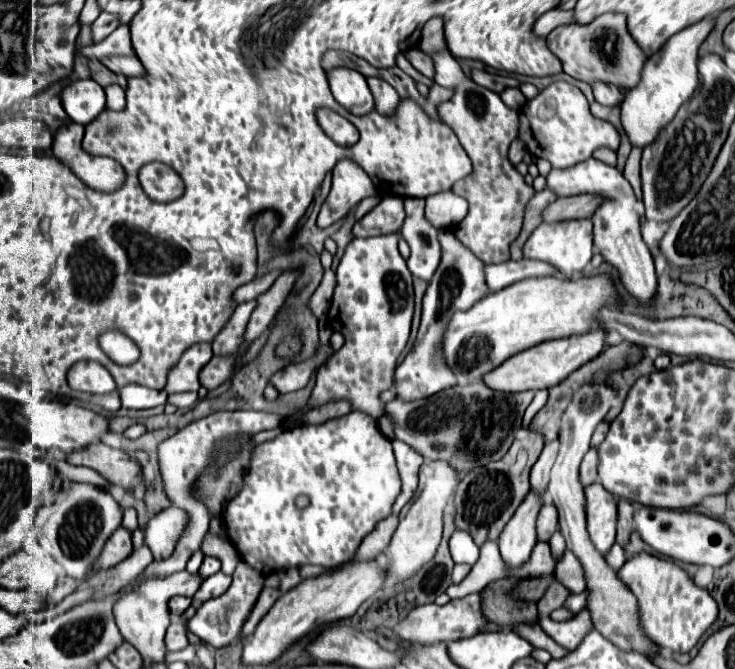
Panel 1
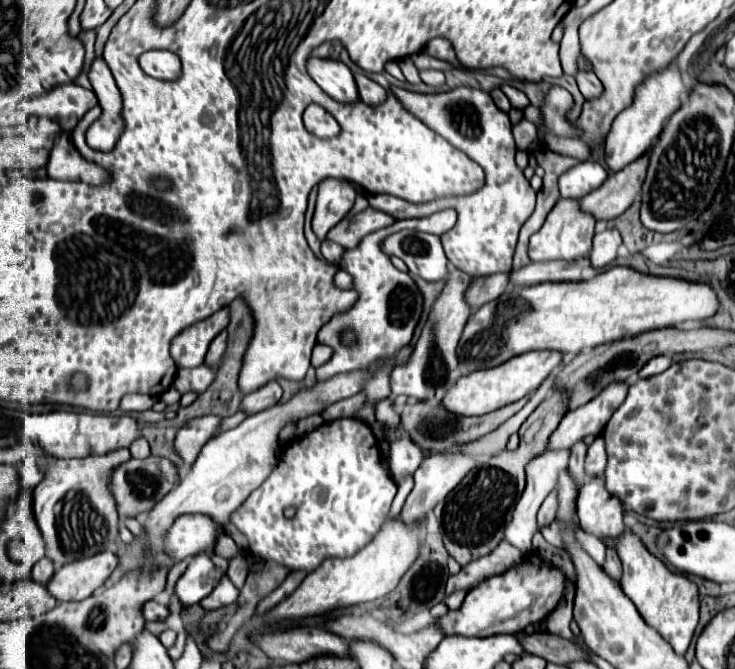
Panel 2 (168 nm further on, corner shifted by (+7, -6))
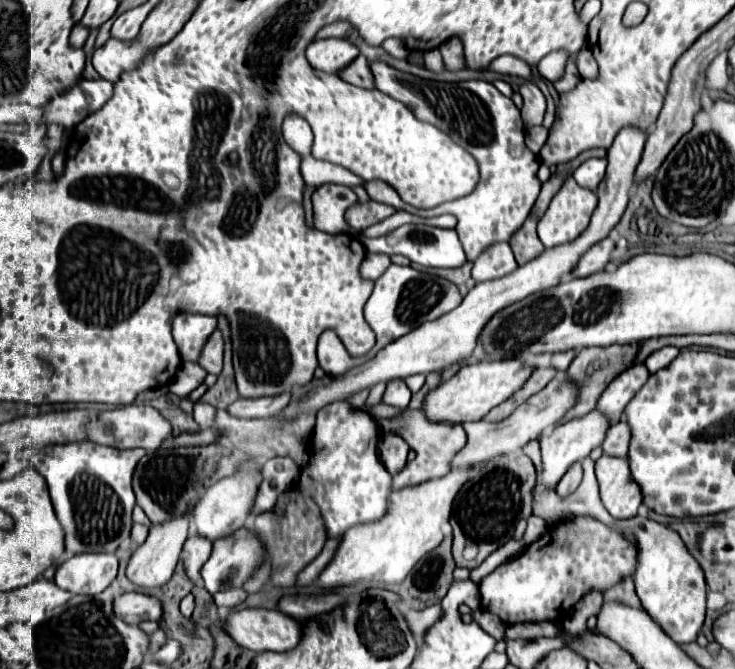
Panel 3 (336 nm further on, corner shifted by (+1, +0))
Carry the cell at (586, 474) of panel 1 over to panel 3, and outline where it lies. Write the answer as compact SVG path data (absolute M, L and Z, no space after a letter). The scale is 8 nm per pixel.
M620 420L616 422L608 432L606 432L606 440L602 444L602 450L604 454L610 454L610 456L628 456L628 444L630 444L630 426L628 422Z

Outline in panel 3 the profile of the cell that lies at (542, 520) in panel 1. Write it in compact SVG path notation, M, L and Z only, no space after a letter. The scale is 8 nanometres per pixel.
M576 462L576 464L572 464L572 466L568 468L568 472L562 476L562 480L560 480L558 486L556 486L556 492L558 492L560 496L568 496L570 492L574 492L574 490L578 488L580 480L582 480L582 462Z

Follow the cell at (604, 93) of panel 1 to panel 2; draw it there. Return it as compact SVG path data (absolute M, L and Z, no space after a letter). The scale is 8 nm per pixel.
M578 72L578 74L576 74L576 82L578 82L578 88L580 88L580 92L582 92L582 96L584 96L586 100L598 98L598 96L602 94L602 90L604 90L602 82L596 78L594 72L590 72L590 74Z

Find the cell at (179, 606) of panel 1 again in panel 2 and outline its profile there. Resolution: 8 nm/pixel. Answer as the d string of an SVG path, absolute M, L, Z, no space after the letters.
M150 600L150 602L146 602L146 610L142 610L142 614L146 620L166 620L170 616L170 608Z

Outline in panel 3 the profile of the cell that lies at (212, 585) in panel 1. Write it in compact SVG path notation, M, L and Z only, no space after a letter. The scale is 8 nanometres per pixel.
M228 588L228 590L219 590L214 594L214 602L218 608L234 608L246 600L244 588Z

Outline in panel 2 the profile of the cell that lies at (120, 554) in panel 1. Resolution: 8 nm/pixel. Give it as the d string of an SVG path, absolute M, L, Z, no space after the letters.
M106 550L92 558L84 558L78 562L70 562L70 566L62 566L50 578L46 588L58 602L84 600L108 580L108 576L114 572L116 566L118 556Z

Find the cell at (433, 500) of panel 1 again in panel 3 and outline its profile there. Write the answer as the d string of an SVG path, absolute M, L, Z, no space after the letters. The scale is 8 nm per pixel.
M558 372L546 384L546 388L542 388L538 394L530 396L508 418L504 418L500 422L480 420L480 422L464 424L464 430L468 434L468 442L462 448L462 452L456 454L456 458L452 460L452 466L472 466L472 464L488 462L488 460L492 460L496 456L502 456L502 454L514 454L516 450L520 452L528 442L538 440L544 430L554 428L556 424L560 424L564 420L568 408L572 408L576 402L578 402L576 382L568 376L568 372Z

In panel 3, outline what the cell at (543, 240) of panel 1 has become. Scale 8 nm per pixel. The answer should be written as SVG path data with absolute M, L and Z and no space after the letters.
M568 176L552 198L546 214L538 222L538 236L542 244L546 248L552 248L580 236L588 228L596 204L596 194L588 188L578 186L576 180Z

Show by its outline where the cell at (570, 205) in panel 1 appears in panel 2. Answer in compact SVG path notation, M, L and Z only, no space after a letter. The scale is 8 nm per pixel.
M644 154L638 162L632 162L624 170L610 174L600 188L578 200L580 210L592 214L596 220L618 218L638 196L646 176L646 166L648 154Z

